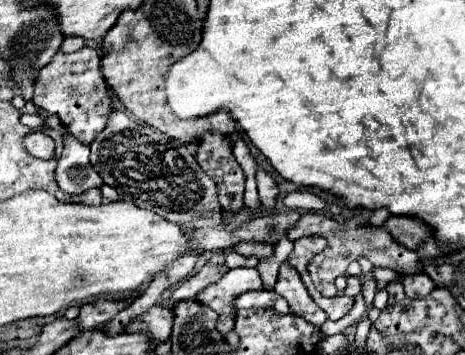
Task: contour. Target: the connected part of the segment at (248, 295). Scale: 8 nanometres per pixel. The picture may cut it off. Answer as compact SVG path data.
M251 290L251 292L243 292L235 300L235 308L269 308L273 298L277 298L275 290Z

